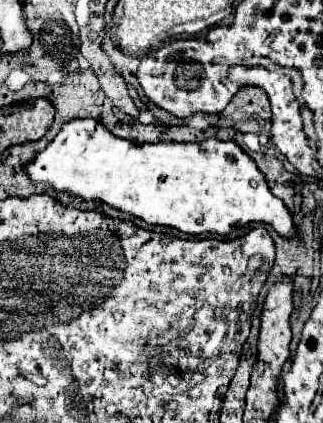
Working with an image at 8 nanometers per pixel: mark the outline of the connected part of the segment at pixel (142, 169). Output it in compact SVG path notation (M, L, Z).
M76 118L66 122L46 150L36 154L34 162L26 166L26 172L34 182L52 184L56 192L68 192L84 200L100 200L148 224L172 226L184 234L230 234L236 226L246 226L250 222L270 224L284 238L294 238L296 234L284 202L270 192L256 162L234 140L206 138L202 142L136 144L116 138L92 118Z

